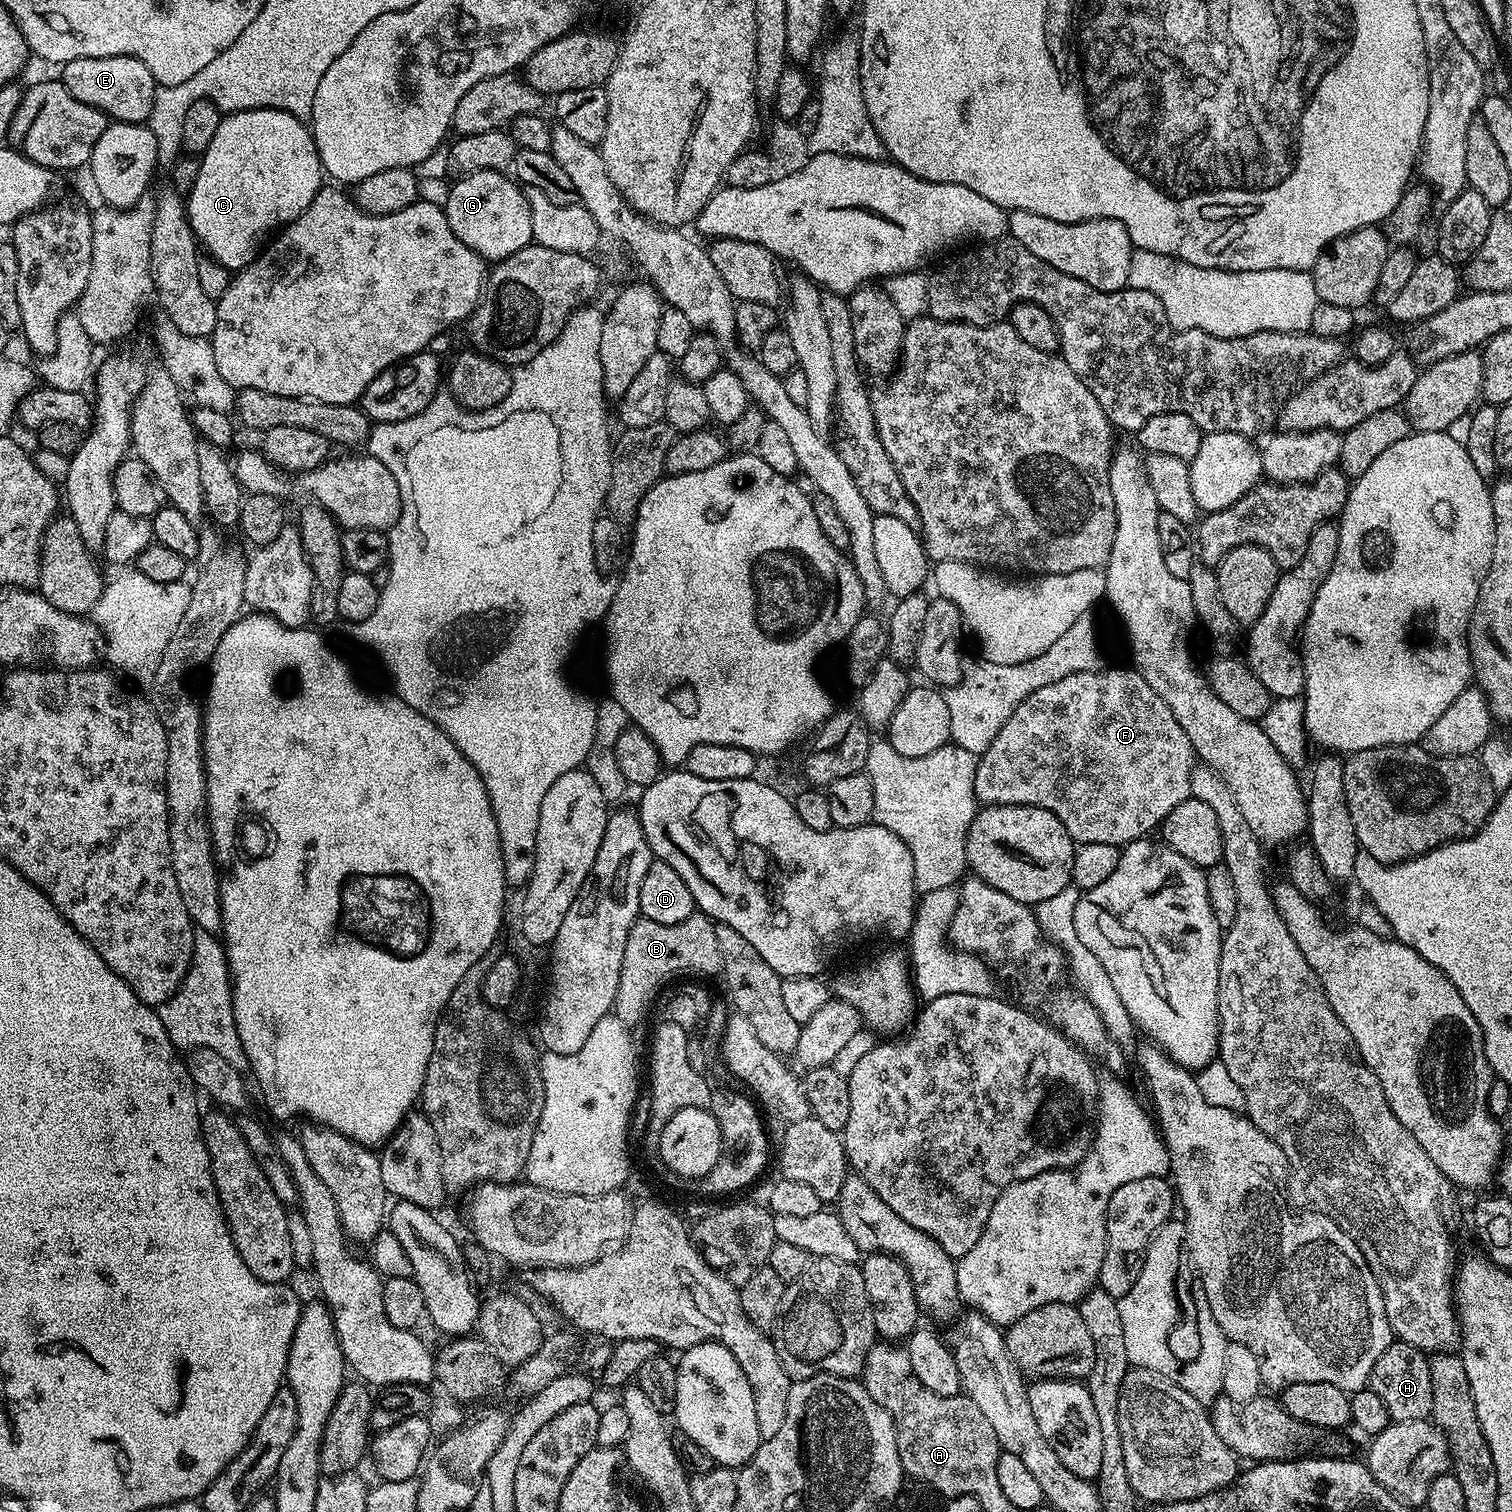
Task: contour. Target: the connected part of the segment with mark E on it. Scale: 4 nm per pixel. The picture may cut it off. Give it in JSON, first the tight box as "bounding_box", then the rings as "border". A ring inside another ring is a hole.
{"bounding_box":[62,56,157,124],"border":[[[111,56],[110,58],[78,58],[63,65],[62,83],[78,102],[94,106],[105,116],[121,124],[144,124],[154,106],[157,82],[154,74],[138,58]]]}

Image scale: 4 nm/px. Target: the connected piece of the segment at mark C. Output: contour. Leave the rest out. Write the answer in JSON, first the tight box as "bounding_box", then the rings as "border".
{"bounding_box":[186,108,323,274],"border":[[[251,108],[227,113],[221,117],[213,141],[201,155],[196,182],[186,196],[188,222],[199,247],[235,274],[241,268],[247,268],[260,255],[273,233],[304,213],[323,184],[323,168],[318,158],[317,144],[311,129],[303,121],[288,111],[276,108]]]}

